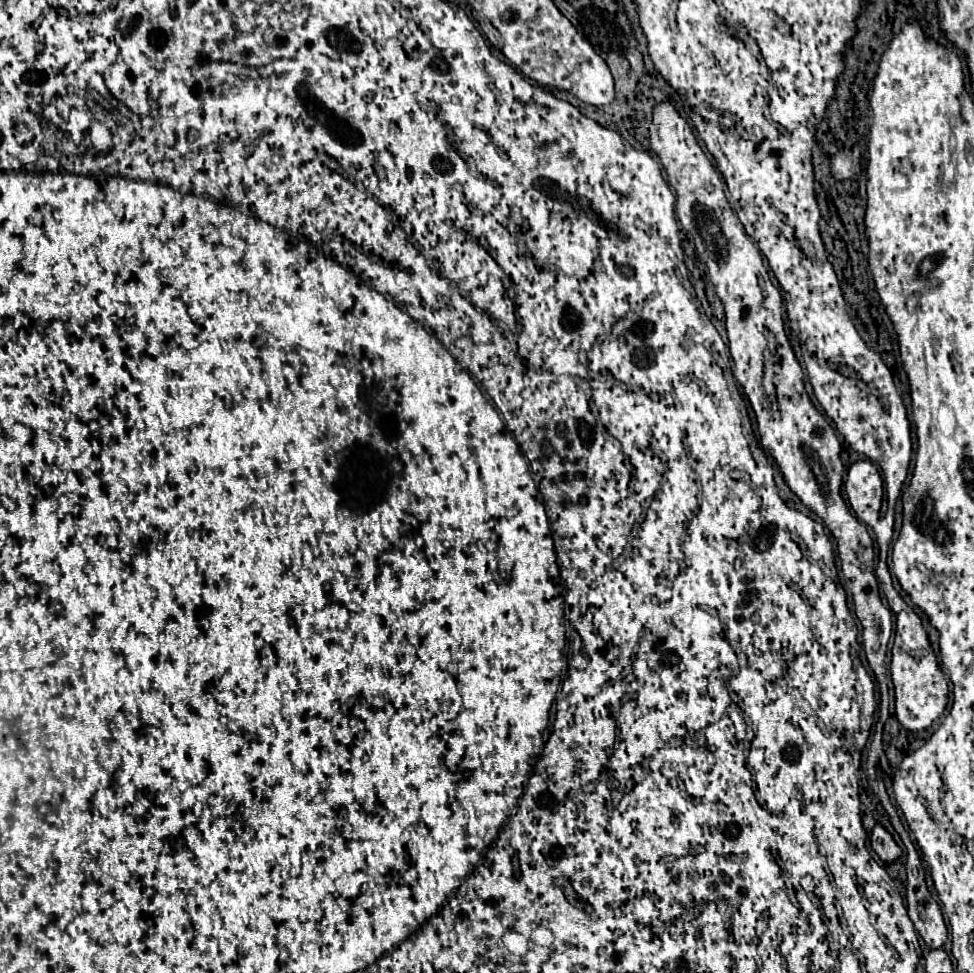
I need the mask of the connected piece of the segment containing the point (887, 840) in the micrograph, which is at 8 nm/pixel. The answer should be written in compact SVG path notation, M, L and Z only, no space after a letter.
M876 826L872 830L872 848L884 862L892 862L900 856L898 844L892 840L892 836L882 826Z

